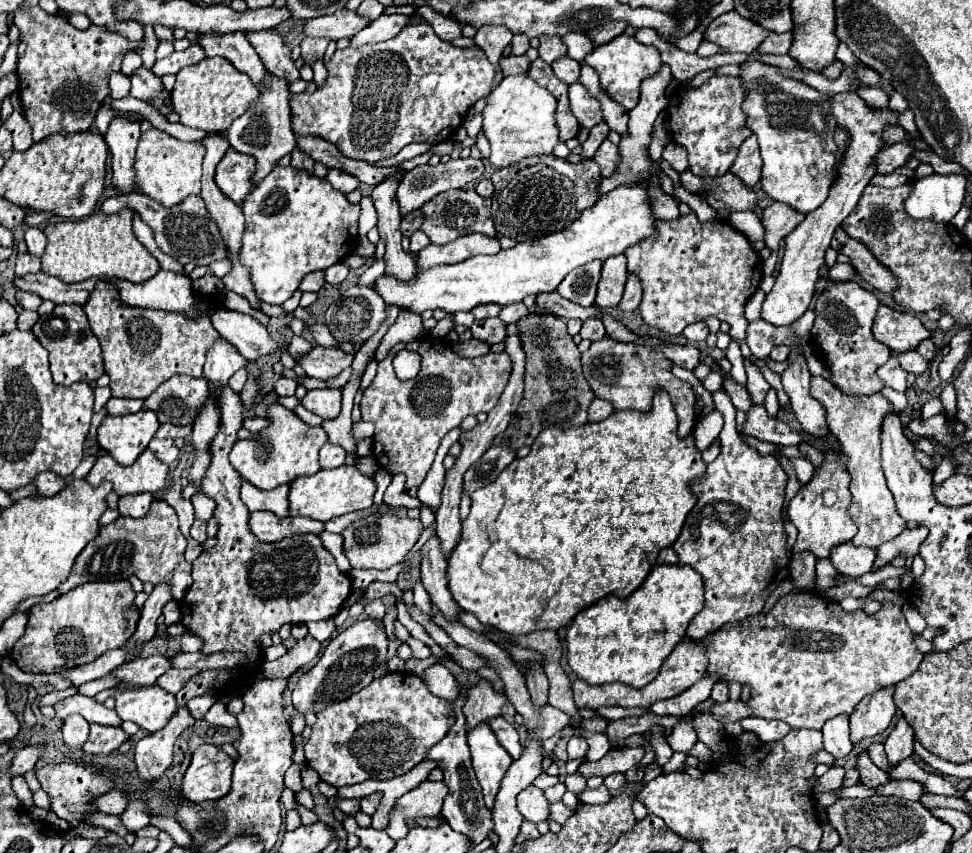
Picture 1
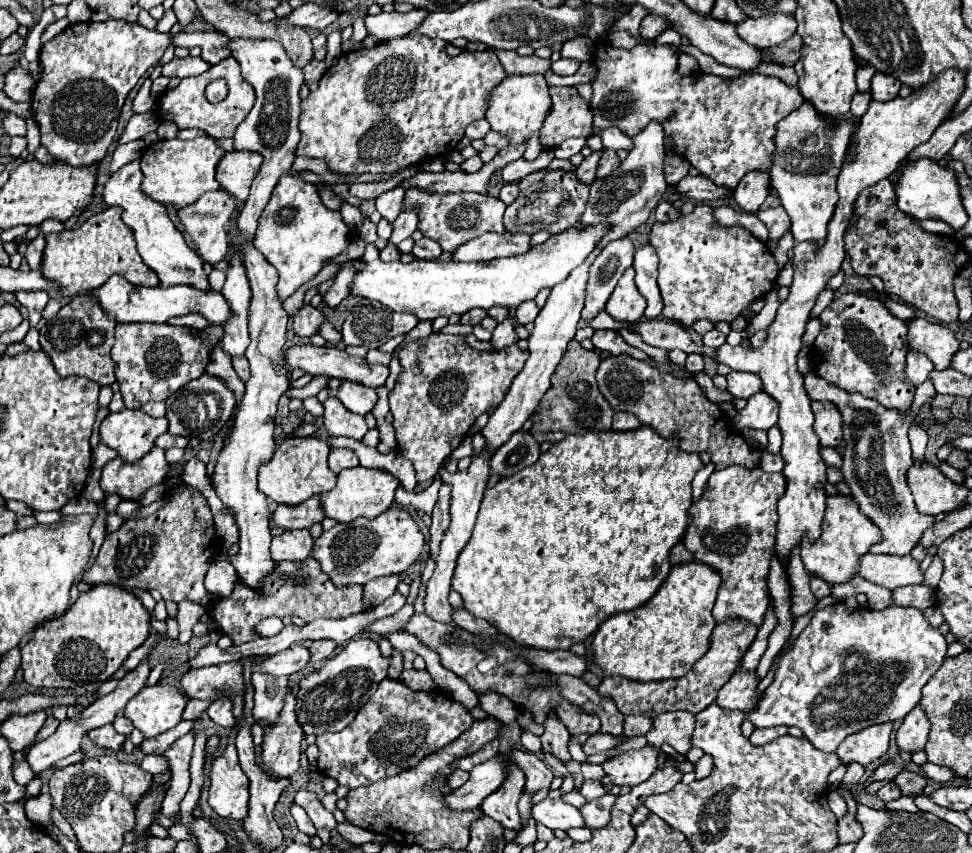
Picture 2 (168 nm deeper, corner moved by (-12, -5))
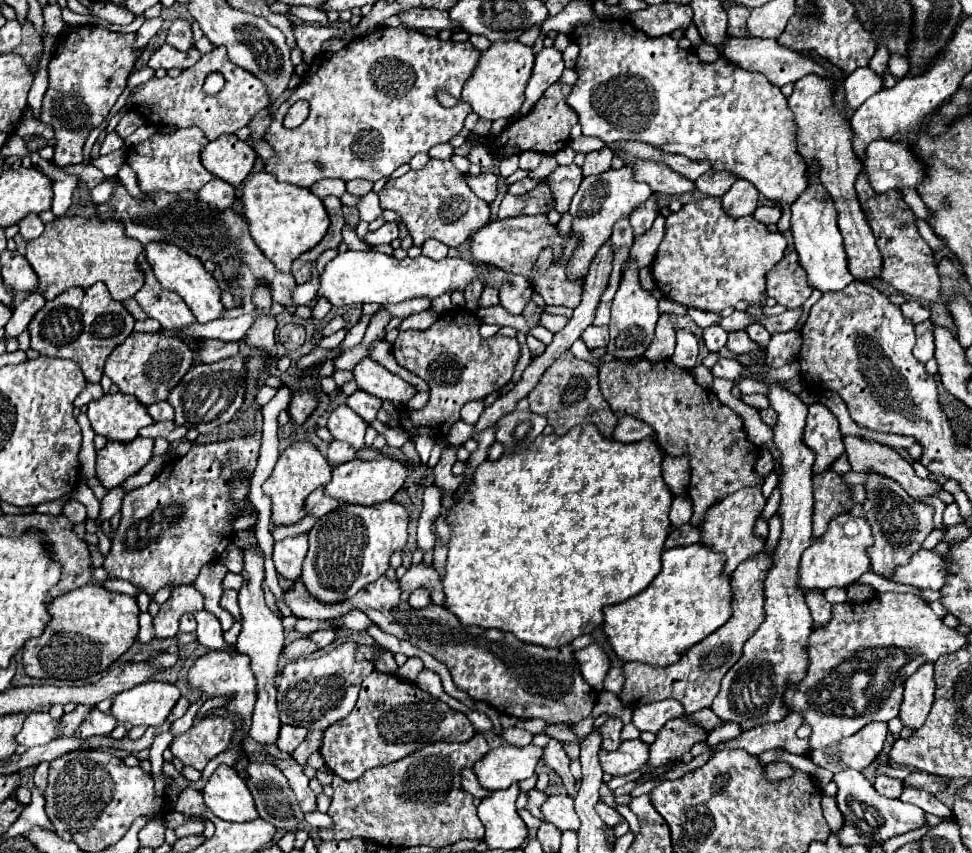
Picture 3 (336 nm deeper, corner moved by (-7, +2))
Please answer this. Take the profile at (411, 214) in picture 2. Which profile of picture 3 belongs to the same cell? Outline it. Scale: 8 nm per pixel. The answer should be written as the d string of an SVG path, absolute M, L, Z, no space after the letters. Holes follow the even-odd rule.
M386 222L376 232L368 232L368 236L364 236L364 242L370 246L378 246L378 244L390 244L396 238L398 238L398 226L392 222Z

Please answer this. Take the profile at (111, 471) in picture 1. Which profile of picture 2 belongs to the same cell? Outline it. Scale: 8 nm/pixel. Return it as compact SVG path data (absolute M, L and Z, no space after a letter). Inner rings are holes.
M153 447L137 463L125 463L123 459L109 461L101 471L101 489L107 495L119 495L123 499L141 499L147 489L165 481L169 473L165 451Z

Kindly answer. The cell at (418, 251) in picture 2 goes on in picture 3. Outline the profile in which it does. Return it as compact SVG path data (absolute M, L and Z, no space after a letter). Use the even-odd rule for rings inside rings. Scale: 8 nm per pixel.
M428 240L424 246L422 246L422 254L432 258L432 260L444 260L448 256L448 248L446 244L442 242L436 242L436 240Z

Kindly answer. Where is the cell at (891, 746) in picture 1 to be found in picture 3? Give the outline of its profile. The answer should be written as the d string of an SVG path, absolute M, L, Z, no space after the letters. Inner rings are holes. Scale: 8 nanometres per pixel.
M922 664L906 682L904 682L904 702L900 706L900 720L904 726L918 730L930 712L934 702L934 664Z

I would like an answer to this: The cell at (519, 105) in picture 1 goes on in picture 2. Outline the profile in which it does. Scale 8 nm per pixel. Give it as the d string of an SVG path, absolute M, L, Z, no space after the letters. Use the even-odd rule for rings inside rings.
M507 75L503 83L495 87L485 119L489 121L493 131L509 139L509 145L525 145L523 159L533 161L541 151L545 151L545 147L539 141L539 131L549 111L551 111L551 97L543 75L515 75L515 77Z

